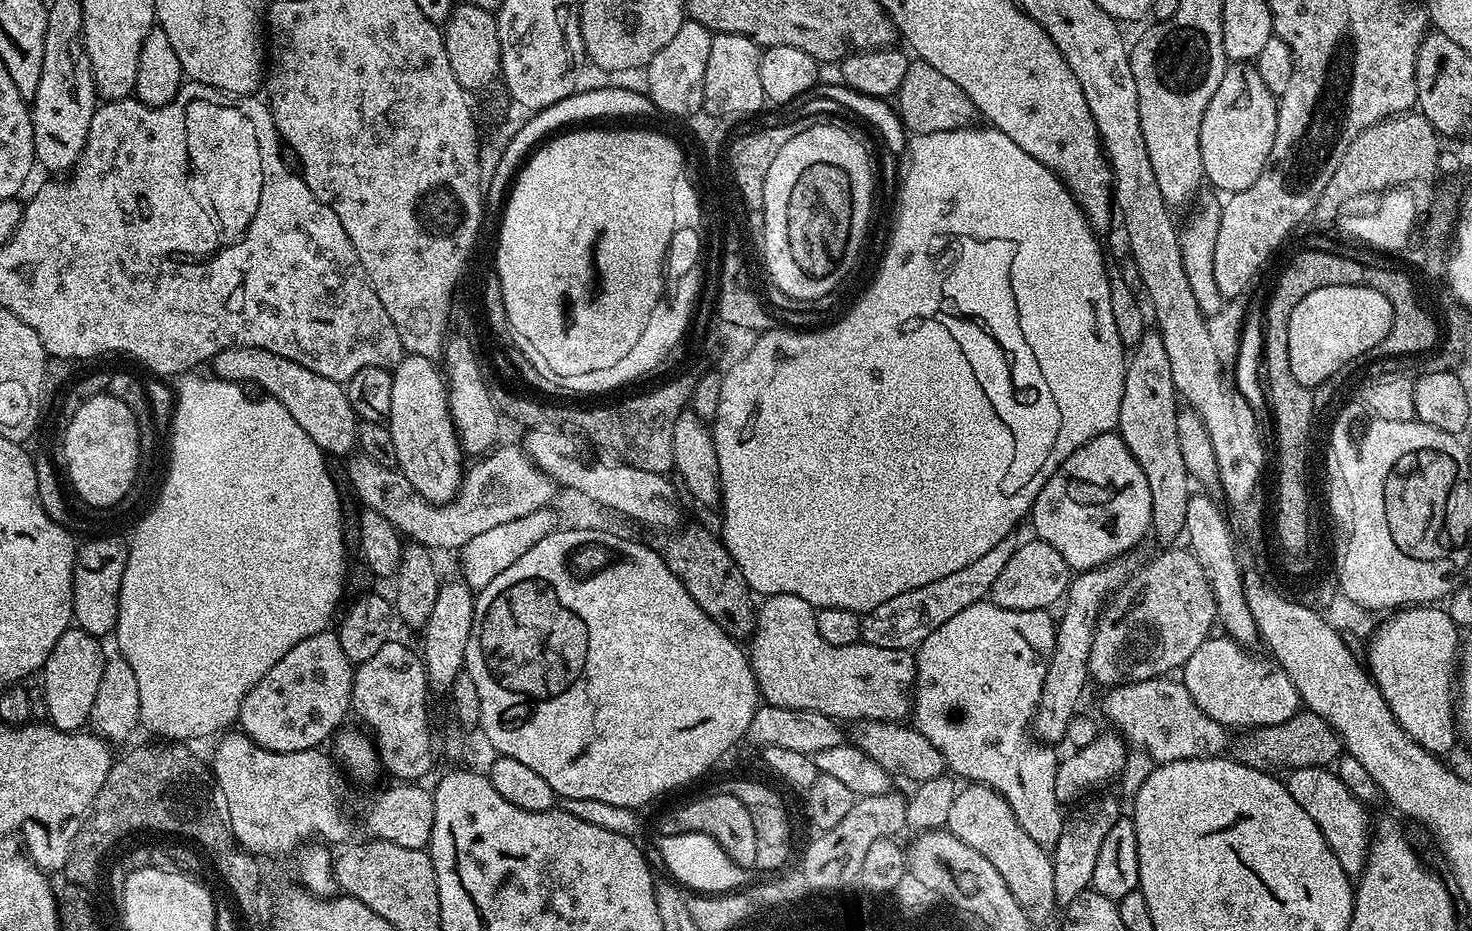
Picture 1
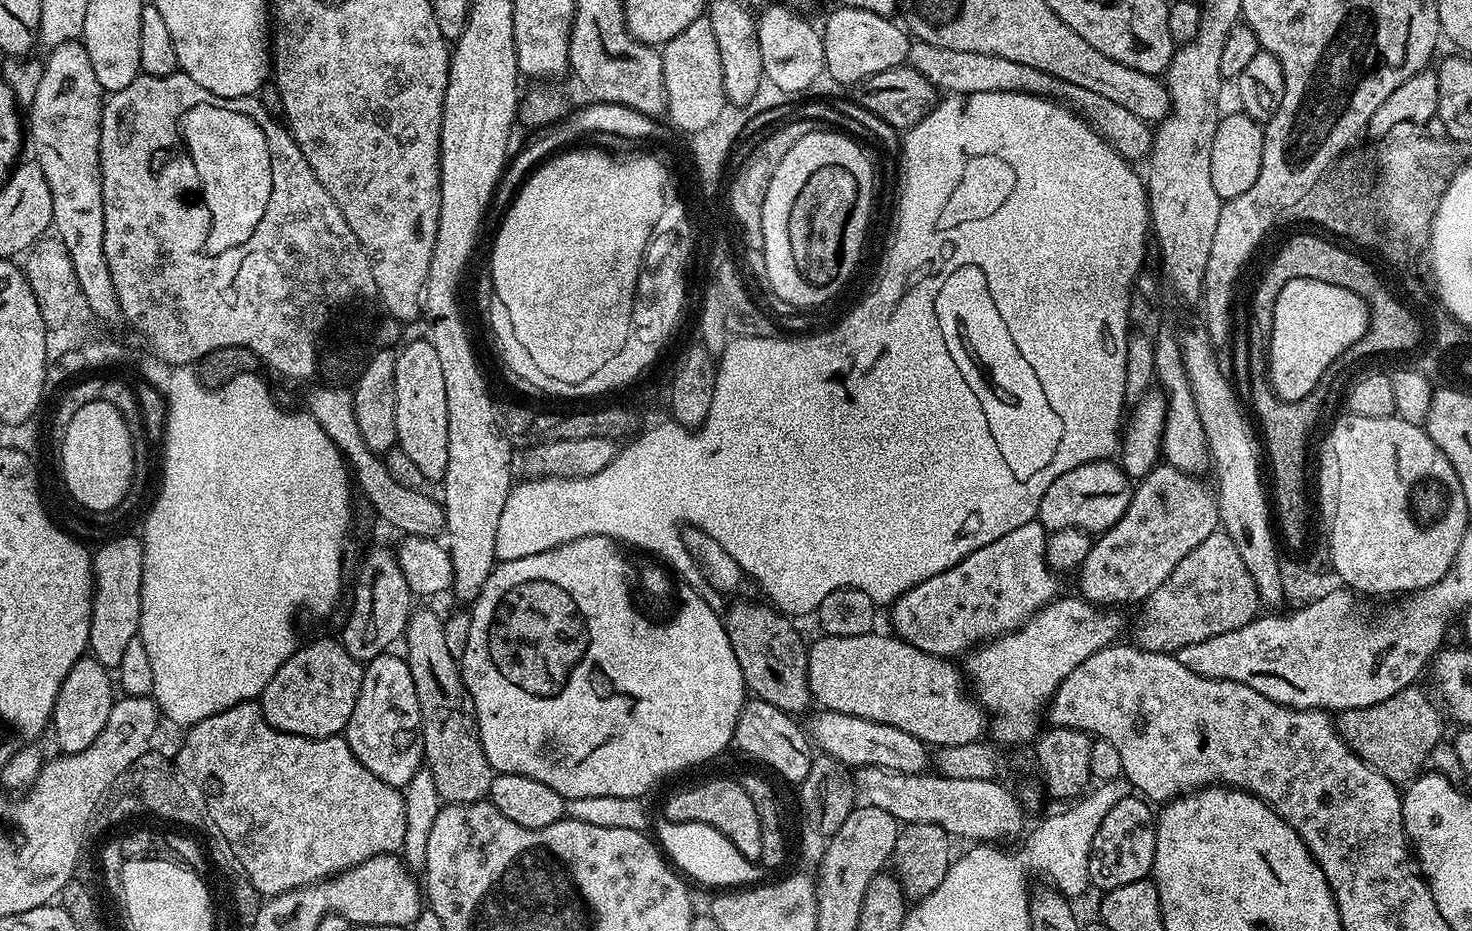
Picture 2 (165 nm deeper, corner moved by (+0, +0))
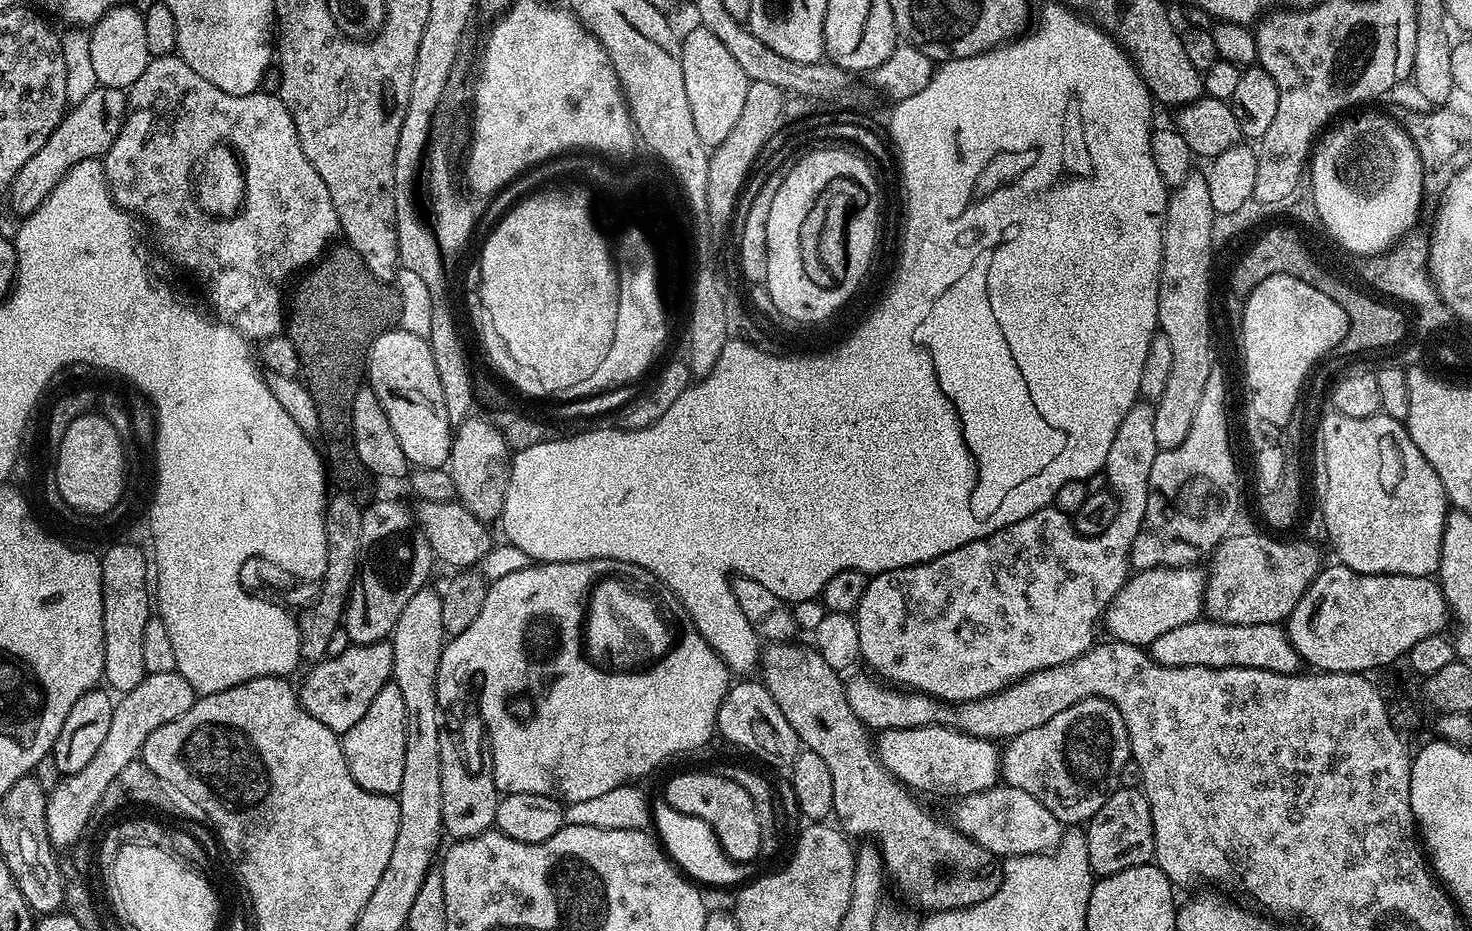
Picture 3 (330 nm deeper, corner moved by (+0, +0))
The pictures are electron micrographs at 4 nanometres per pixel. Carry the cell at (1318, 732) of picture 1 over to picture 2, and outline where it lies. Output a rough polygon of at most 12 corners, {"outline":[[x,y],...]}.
{"outline":[[1420,686],[1334,720],[1397,786],[1425,771],[1444,720]]}

